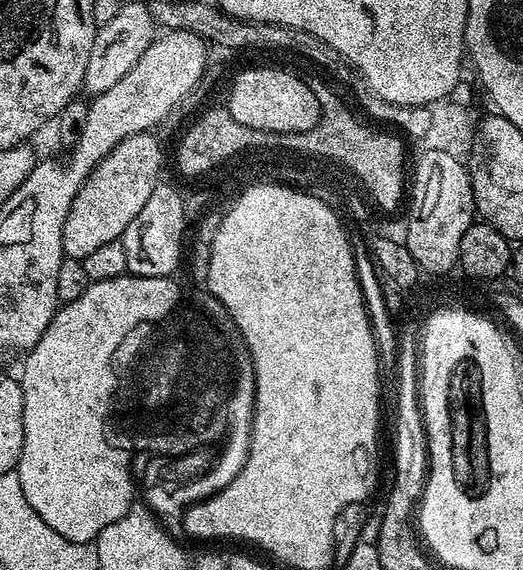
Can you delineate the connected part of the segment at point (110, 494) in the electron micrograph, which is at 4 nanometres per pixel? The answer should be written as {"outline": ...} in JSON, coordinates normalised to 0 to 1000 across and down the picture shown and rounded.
{"outline":[[[245,479],[216,486],[216,493],[168,496],[147,528],[115,537],[71,605],[50,618],[46,630],[52,632],[40,656],[48,696],[48,781],[33,821],[36,860],[48,879],[63,886],[71,907],[78,907],[101,935],[117,935],[117,942],[132,949],[180,954],[193,928],[216,921],[216,914],[231,914],[260,881],[260,842],[250,818],[270,784],[250,770],[237,772],[243,763],[231,763],[231,758],[241,758],[243,749],[228,749],[233,723],[220,721],[220,714],[228,714],[231,672],[250,658],[254,630],[277,623],[277,591],[312,591],[312,570],[319,570],[323,584],[335,584],[327,577],[331,563],[361,567],[365,577],[354,581],[365,581],[365,591],[373,591],[380,560],[365,560],[373,546],[342,532],[346,512],[325,502],[315,482],[270,486]]]}

